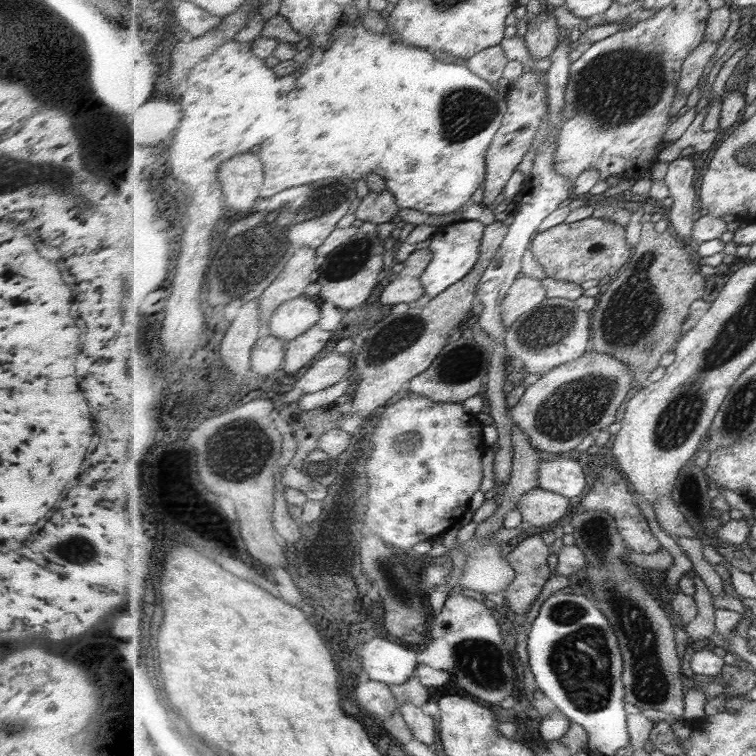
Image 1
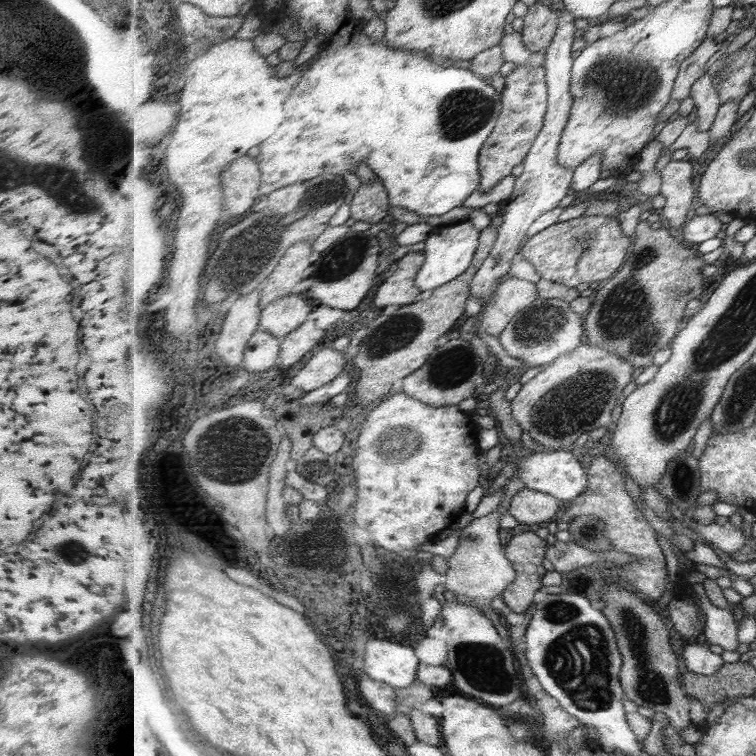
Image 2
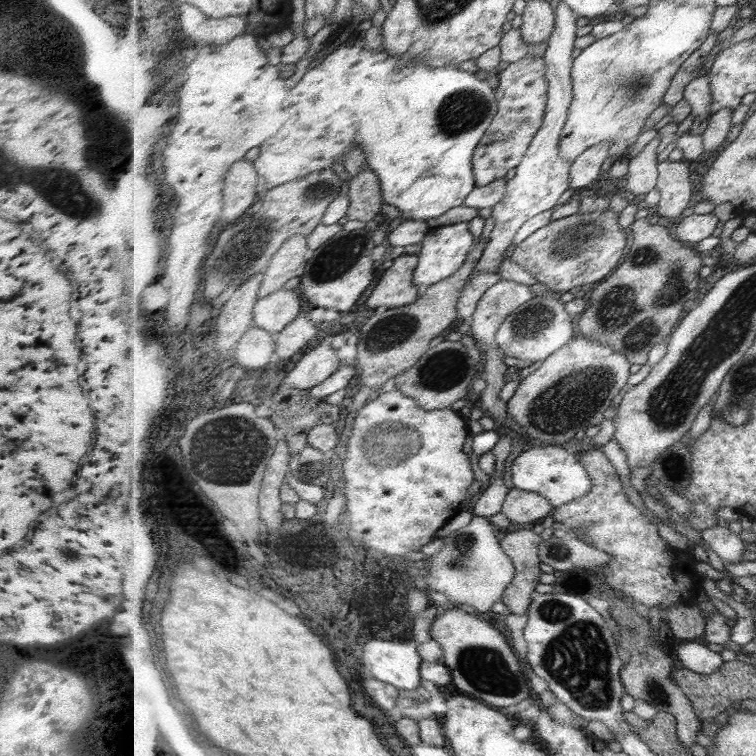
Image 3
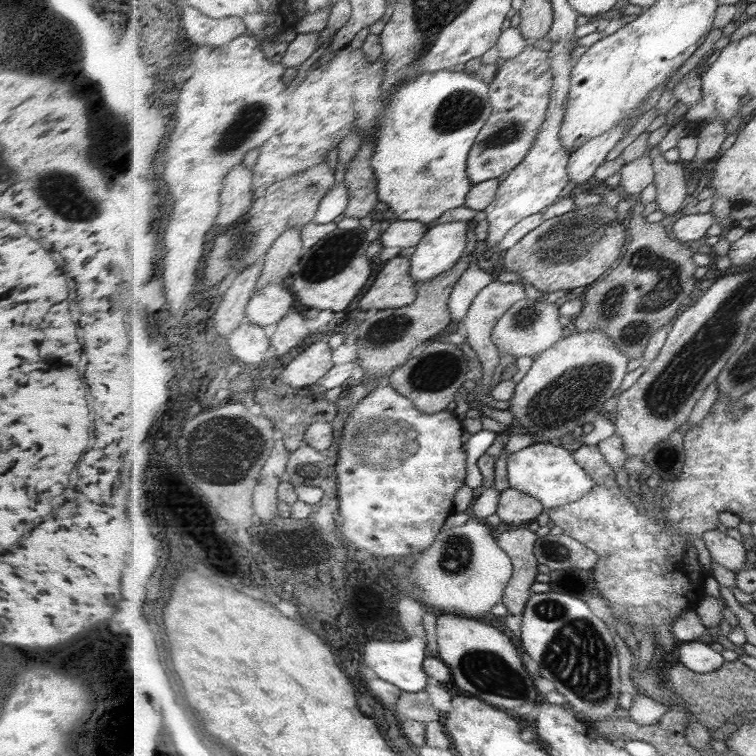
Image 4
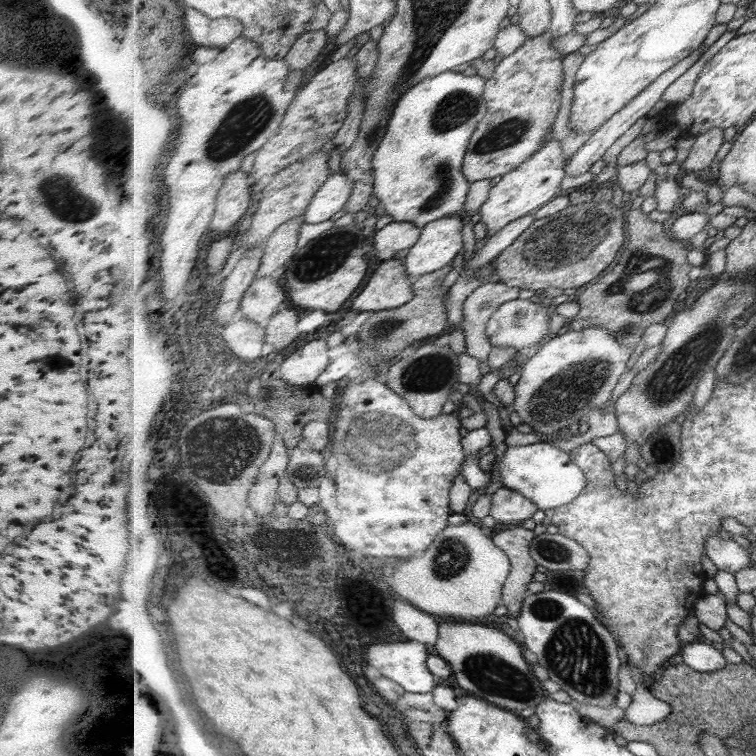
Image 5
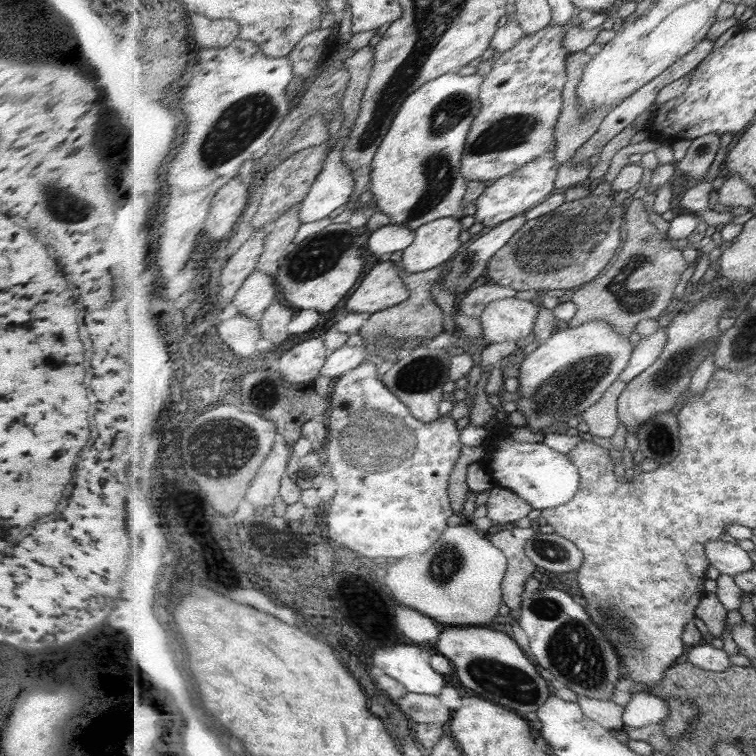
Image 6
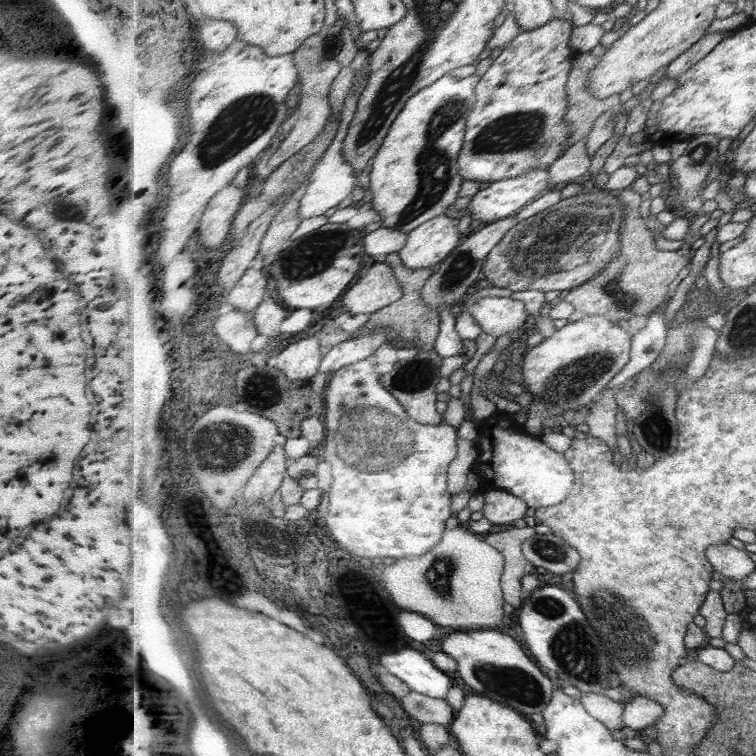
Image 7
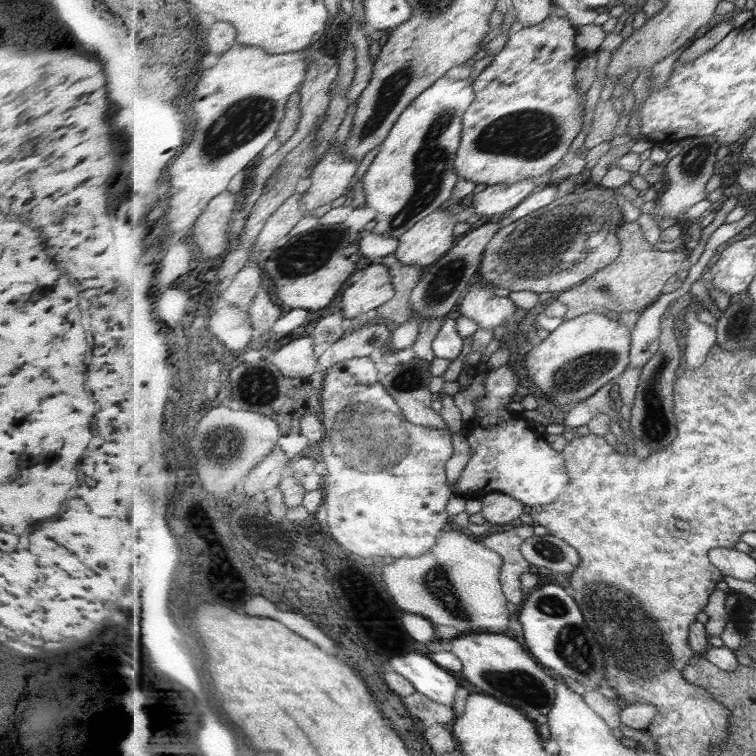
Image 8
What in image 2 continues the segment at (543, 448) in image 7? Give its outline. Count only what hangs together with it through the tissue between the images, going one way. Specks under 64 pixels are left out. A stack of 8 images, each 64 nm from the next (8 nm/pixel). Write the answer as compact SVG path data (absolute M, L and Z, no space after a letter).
M553 449L531 453L521 461L519 476L525 488L529 490L539 490L545 494L555 496L561 502L570 501L580 497L589 486L588 470L581 466L577 460L577 452L572 449Z

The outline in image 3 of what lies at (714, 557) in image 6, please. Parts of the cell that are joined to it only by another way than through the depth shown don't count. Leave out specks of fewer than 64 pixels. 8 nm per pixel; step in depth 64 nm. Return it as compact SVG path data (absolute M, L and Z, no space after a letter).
M713 526L700 531L701 538L715 551L721 560L730 566L743 560L747 545L739 534L731 532L728 527Z

